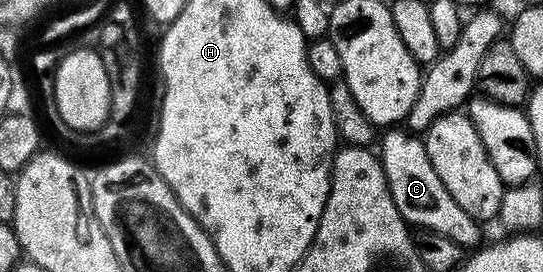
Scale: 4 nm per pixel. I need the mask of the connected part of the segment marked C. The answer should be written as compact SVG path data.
M391 128L384 134L387 135L384 136L383 143L382 138L378 143L377 153L383 159L385 180L389 184L393 204L397 204L397 212L401 212L408 226L420 231L440 233L462 248L478 247L480 223L473 216L469 216L469 212L465 212L465 208L461 208L461 204L457 204L453 196L449 196L449 188L445 188L445 184L441 184L441 176L433 172L426 141L418 133L406 128Z

